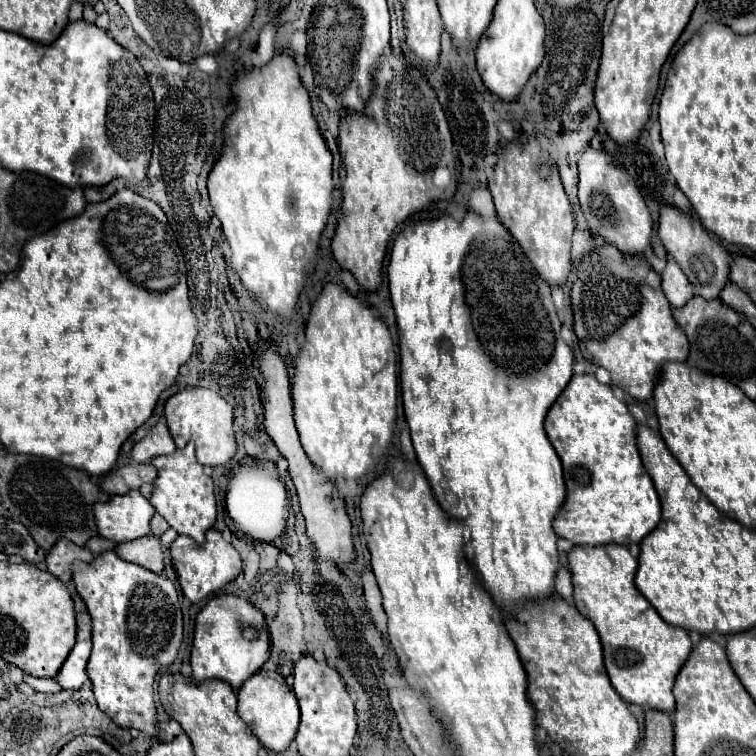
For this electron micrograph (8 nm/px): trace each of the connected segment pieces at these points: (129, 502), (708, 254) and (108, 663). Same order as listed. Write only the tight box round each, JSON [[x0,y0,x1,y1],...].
[[93,489,155,543],[659,203,729,299],[73,551,183,737]]

